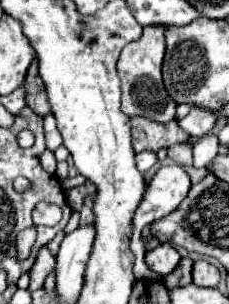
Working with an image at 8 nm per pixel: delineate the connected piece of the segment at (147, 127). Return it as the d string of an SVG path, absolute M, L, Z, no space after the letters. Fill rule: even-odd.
M135 116L131 118L131 126L133 126L131 132L133 132L135 152L143 152L143 150L159 152L161 148L169 148L171 144L178 143L180 140L181 129L175 120L167 124L155 124L153 120Z

